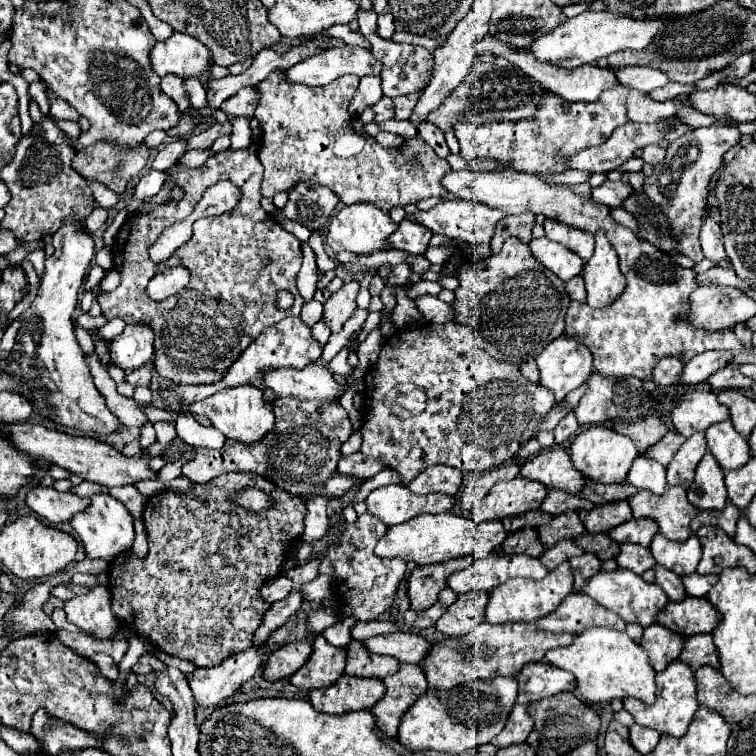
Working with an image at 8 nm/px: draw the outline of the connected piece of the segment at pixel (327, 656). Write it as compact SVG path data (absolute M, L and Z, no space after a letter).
M317 636L309 660L291 676L291 684L307 690L327 688L343 674L345 658L347 650L335 648L327 644L323 636Z

